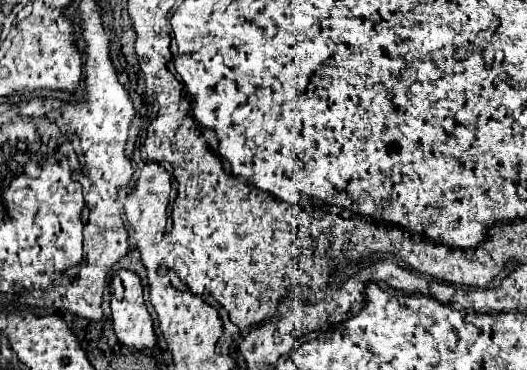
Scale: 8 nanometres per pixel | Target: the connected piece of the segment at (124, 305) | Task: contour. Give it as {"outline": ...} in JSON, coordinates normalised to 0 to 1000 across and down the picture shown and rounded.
{"outline":[[[228,727],[224,743],[235,770],[235,808],[220,814],[213,797],[213,873],[220,911],[239,938],[288,943],[296,932],[296,900],[273,824],[266,749],[243,727]]]}

